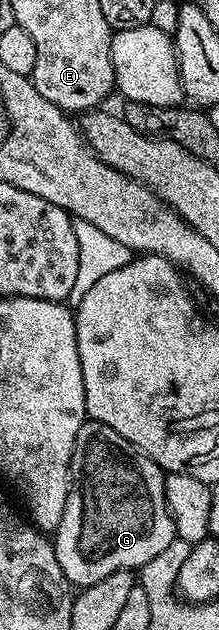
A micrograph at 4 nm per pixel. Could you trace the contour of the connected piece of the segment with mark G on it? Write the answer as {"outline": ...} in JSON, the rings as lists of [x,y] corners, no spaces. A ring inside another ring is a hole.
{"outline":[[[88,419],[82,429],[78,429],[72,450],[66,509],[54,532],[58,565],[62,565],[62,573],[73,588],[98,585],[98,581],[102,581],[102,577],[110,577],[110,573],[142,568],[178,538],[172,515],[168,512],[165,478],[166,472],[153,459],[130,445],[122,433],[114,433],[110,425],[102,425],[102,421],[97,419]]]}

